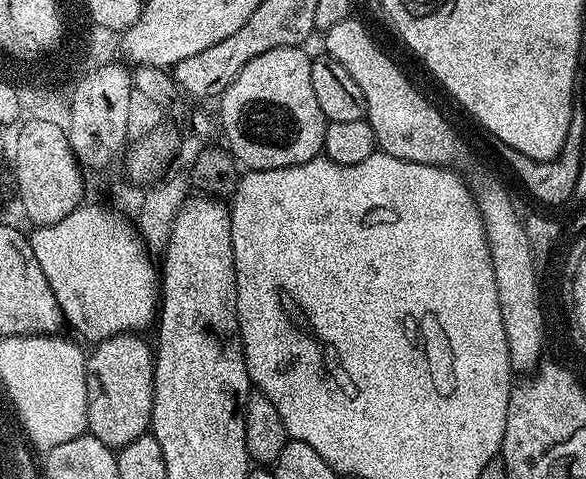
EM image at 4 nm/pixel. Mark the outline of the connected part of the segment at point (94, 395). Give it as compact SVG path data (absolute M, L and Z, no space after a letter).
M138 333L101 340L86 360L86 425L105 447L121 449L147 434L154 404L155 352Z

